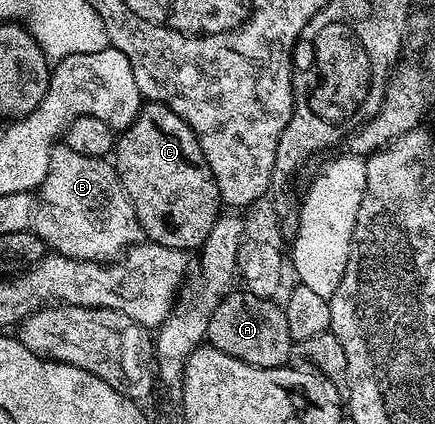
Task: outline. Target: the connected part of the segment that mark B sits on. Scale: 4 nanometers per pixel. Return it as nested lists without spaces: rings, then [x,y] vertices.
[[[65,145],[54,146],[50,151],[50,168],[42,186],[37,188],[36,199],[40,209],[35,210],[32,230],[45,241],[53,254],[69,259],[106,263],[117,260],[131,247],[143,242],[142,226],[132,209],[132,201],[122,187],[113,162],[105,158],[84,157]]]

